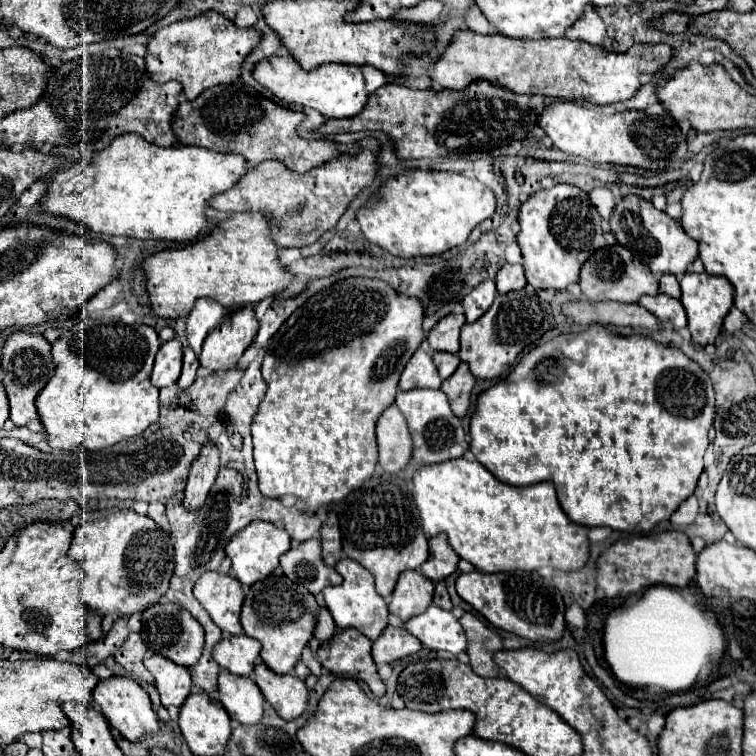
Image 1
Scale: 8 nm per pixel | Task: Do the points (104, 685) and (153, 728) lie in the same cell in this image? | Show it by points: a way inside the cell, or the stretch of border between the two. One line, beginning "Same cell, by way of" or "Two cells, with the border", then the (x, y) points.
Same cell, by way of (133, 691)

